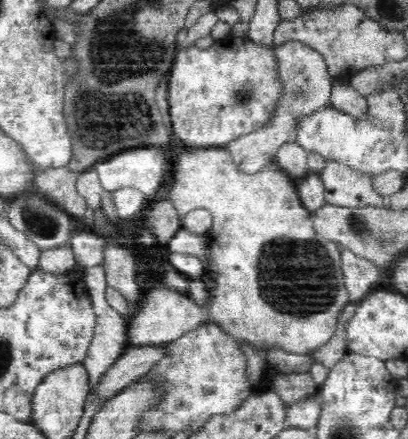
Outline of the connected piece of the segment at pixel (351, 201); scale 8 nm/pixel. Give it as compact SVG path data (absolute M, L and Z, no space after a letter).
M325 160L325 167L320 172L324 188L327 190L325 196L326 203L344 206L346 208L366 208L374 207L387 210L391 208L388 199L379 194L379 190L374 187L374 176L368 173L361 173L353 169L351 165L342 164L340 161Z

